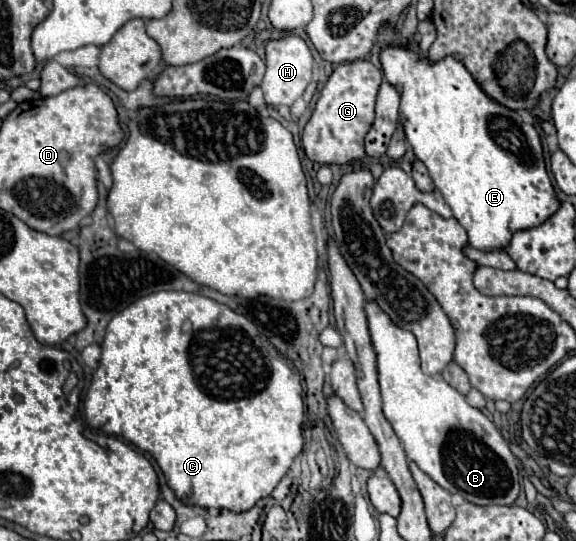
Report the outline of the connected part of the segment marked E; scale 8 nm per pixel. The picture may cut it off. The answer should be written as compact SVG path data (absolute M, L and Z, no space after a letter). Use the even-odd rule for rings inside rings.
M416 41L402 47L386 45L380 51L384 79L400 87L400 125L414 155L426 165L436 189L444 195L458 223L468 231L470 245L480 251L494 251L508 245L514 231L530 229L546 221L556 209L558 199L544 167L540 137L532 123L526 123L518 111L494 103L458 59L448 55L438 63L418 53Z

